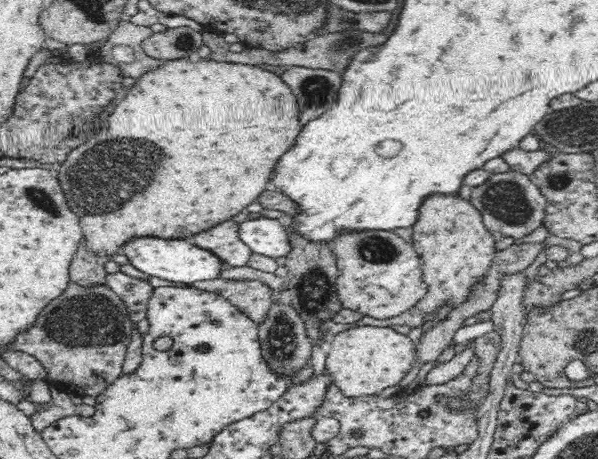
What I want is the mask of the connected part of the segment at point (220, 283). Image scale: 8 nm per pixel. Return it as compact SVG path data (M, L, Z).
M215 279L215 281L197 281L188 283L187 286L204 291L218 292L231 303L237 304L245 310L255 322L269 311L271 299L275 297L273 289L259 279Z

